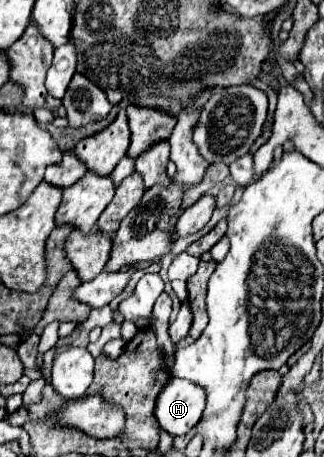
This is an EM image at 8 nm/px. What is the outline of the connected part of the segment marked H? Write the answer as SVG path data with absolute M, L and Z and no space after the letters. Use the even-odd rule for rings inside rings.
M173 377L159 393L155 417L163 431L171 437L187 435L201 419L205 407L205 393L187 379Z

